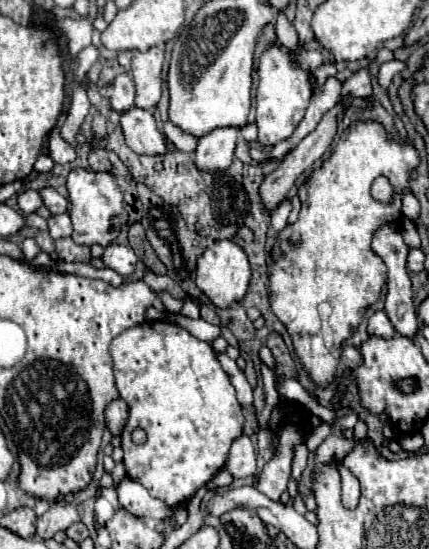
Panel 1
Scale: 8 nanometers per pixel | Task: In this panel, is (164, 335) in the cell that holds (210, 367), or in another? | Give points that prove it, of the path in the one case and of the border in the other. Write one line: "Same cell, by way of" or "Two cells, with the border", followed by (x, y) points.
Same cell, by way of (187, 350)

